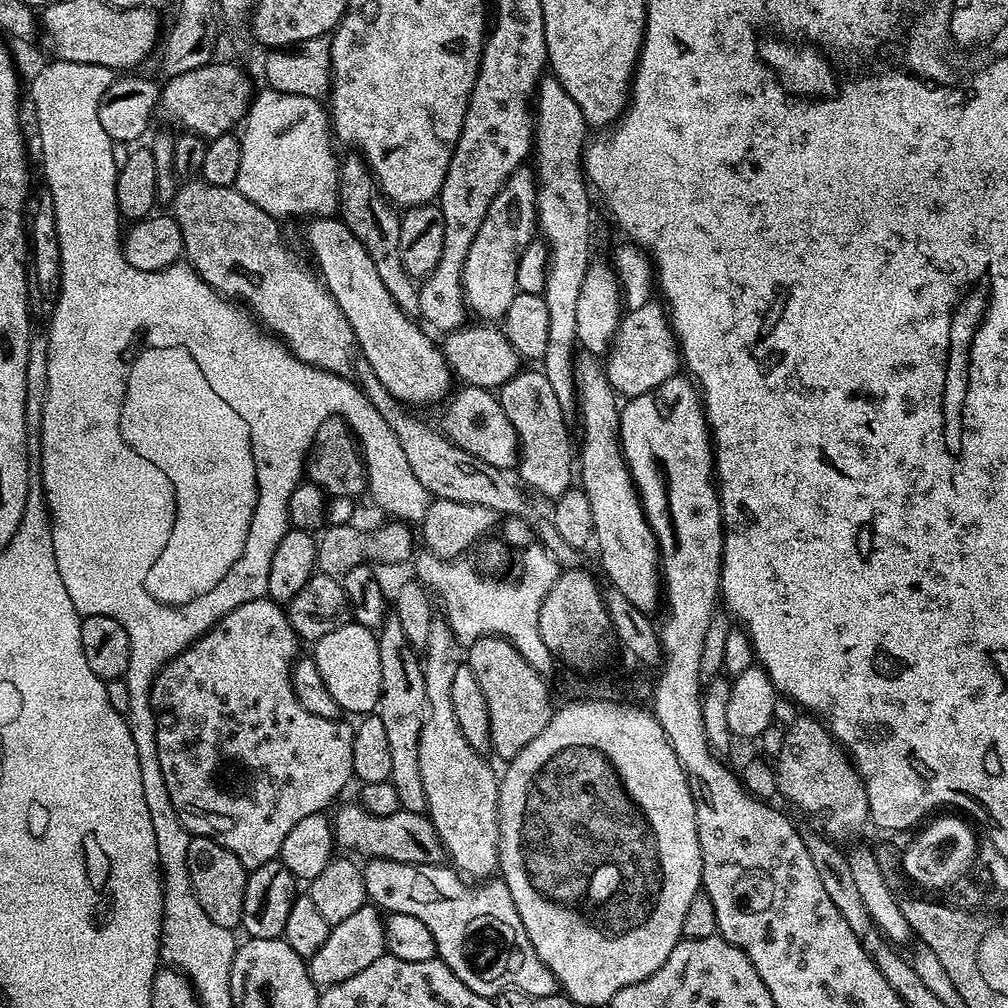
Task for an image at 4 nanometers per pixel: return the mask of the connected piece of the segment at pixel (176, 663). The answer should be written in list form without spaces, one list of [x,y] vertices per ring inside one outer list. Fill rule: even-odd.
[[[271,598],[251,600],[223,616],[206,635],[193,642],[185,652],[172,659],[152,684],[152,709],[156,712],[156,741],[158,742],[158,762],[162,766],[162,774],[166,778],[166,790],[170,790],[170,802],[174,802],[174,810],[178,810],[178,818],[188,827],[193,836],[208,836],[217,840],[226,850],[230,850],[242,862],[246,869],[253,870],[263,864],[275,861],[282,850],[282,842],[286,842],[286,834],[302,822],[302,818],[310,818],[310,814],[318,814],[327,809],[327,804],[347,786],[353,779],[354,766],[354,728],[343,719],[327,720],[318,718],[318,714],[310,714],[310,710],[302,707],[302,702],[294,694],[292,685],[292,665],[298,659],[296,651],[302,647],[296,631],[290,626],[287,611]]]

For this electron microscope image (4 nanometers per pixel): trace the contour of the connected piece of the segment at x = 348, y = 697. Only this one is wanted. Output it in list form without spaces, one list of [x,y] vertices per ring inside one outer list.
[[[349,622],[338,630],[330,630],[322,639],[315,641],[314,659],[326,690],[345,713],[372,714],[377,711],[382,690],[382,662],[378,656],[378,636],[373,629]]]

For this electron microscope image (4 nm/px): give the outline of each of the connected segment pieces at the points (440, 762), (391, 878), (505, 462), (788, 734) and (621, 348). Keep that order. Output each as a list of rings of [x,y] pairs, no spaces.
[[[434,618],[430,622],[430,636],[422,649],[422,663],[426,711],[418,742],[418,770],[422,774],[422,790],[426,790],[426,815],[444,841],[447,859],[465,877],[488,878],[497,871],[500,862],[500,780],[498,772],[484,761],[485,753],[474,750],[474,746],[466,742],[466,734],[462,734],[462,726],[458,726],[458,717],[454,715],[453,683],[458,670],[465,667],[466,648],[447,620]]]
[[[369,859],[363,865],[366,894],[377,909],[388,914],[410,914],[429,927],[430,934],[434,934],[437,957],[450,966],[450,970],[454,970],[454,974],[466,982],[474,994],[495,998],[502,992],[518,990],[531,996],[557,995],[558,985],[554,974],[545,966],[542,958],[538,958],[526,934],[526,926],[522,926],[522,918],[518,918],[514,898],[510,898],[510,890],[504,885],[503,879],[488,878],[477,883],[480,884],[477,888],[471,888],[468,885],[471,883],[455,867],[444,867],[443,863],[403,864],[393,860]]]
[[[464,386],[461,389],[461,392],[453,391],[447,397],[438,423],[439,431],[450,443],[474,458],[501,470],[515,469],[520,462],[520,443],[514,422],[510,422],[510,418],[506,418],[506,410],[502,410],[499,395],[487,388]]]
[[[800,714],[792,725],[787,725],[782,750],[774,759],[774,767],[777,793],[781,797],[784,795],[798,811],[817,816],[819,827],[829,837],[848,836],[852,828],[869,823],[864,780],[856,773],[851,756],[832,737],[823,720],[811,714]]]
[[[650,302],[646,306],[638,306],[638,310],[628,312],[621,319],[620,329],[612,341],[611,356],[612,361],[606,364],[608,384],[613,392],[624,398],[646,394],[654,390],[654,386],[662,386],[662,382],[677,375],[682,368],[682,357],[665,305]]]

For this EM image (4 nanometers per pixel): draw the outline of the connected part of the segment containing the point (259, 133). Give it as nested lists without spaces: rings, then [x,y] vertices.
[[[269,88],[262,90],[253,97],[242,126],[244,130],[240,133],[242,161],[235,191],[254,202],[259,209],[282,220],[294,214],[331,217],[339,207],[340,173],[338,156],[335,156],[330,140],[332,130],[327,109],[321,101],[306,98],[305,95],[286,94]]]

